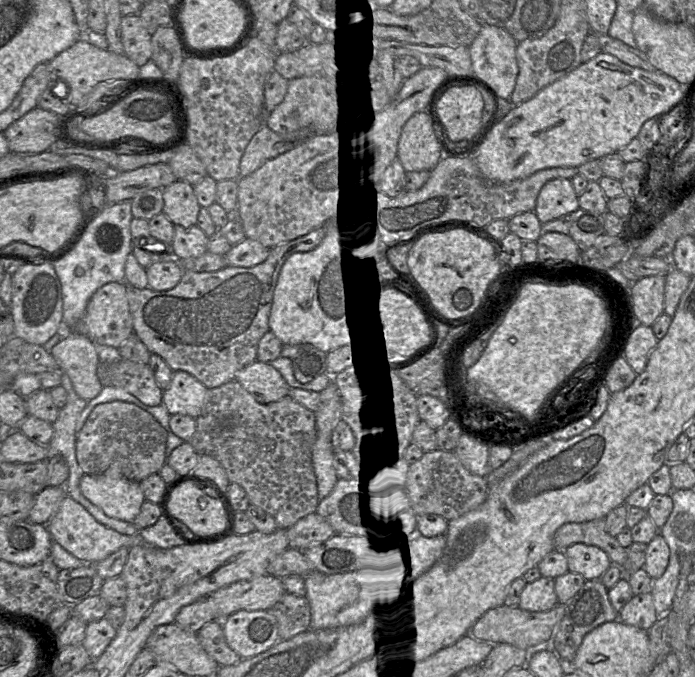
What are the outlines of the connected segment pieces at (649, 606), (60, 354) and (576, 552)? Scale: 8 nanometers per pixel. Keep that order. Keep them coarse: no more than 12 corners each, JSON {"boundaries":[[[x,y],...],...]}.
{"boundaries":[[[651,592],[633,595],[619,620],[648,631],[657,621]],[[72,332],[50,352],[89,401],[101,392],[91,339]],[[576,543],[563,552],[568,571],[600,580],[612,565],[596,546]]]}

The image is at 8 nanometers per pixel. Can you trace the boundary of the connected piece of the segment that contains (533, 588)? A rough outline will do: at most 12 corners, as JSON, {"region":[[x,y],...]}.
{"region":[[554,579],[524,587],[518,607],[545,612],[557,604]]}

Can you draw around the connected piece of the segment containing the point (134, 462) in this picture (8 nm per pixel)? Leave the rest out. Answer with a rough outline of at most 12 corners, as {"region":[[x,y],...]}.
{"region":[[124,401],[76,433],[85,474],[120,462],[141,482],[167,462],[168,431]]}

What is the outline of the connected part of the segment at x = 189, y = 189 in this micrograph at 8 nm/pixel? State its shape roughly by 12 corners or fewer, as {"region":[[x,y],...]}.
{"region":[[194,186],[163,189],[163,213],[175,225],[197,225],[201,206]]}

